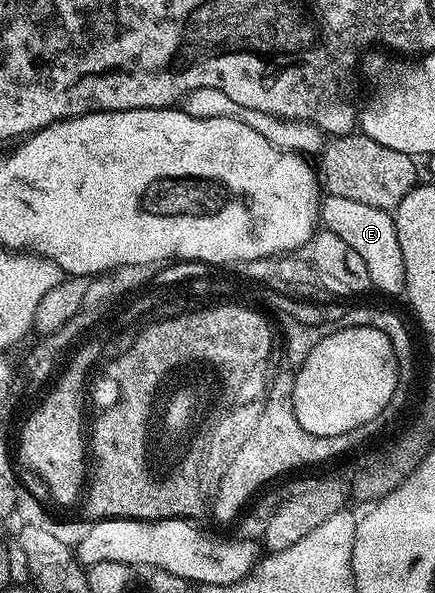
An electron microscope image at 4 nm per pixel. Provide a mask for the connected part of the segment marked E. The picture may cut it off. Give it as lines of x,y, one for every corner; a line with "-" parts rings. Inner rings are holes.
325,196
320,203
319,220
323,228
334,231
366,262
366,272
375,292
396,297
406,289
406,263
402,263
402,247
398,247
396,218
389,210
370,207
355,199
338,199

